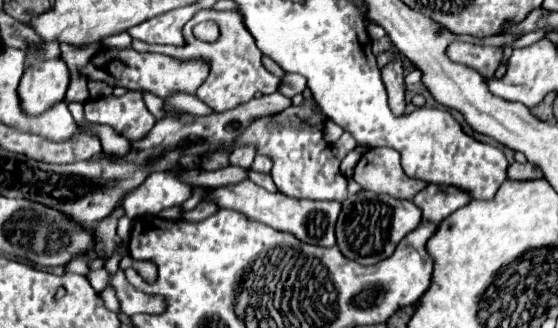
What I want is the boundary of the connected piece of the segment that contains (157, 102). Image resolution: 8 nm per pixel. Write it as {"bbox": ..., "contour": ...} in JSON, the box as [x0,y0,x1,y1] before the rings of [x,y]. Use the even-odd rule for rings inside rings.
{"bbox":[142,92,164,121],"contour":[[[144,92],[142,96],[148,110],[150,110],[156,120],[158,121],[164,118],[163,101],[149,92]]]}

